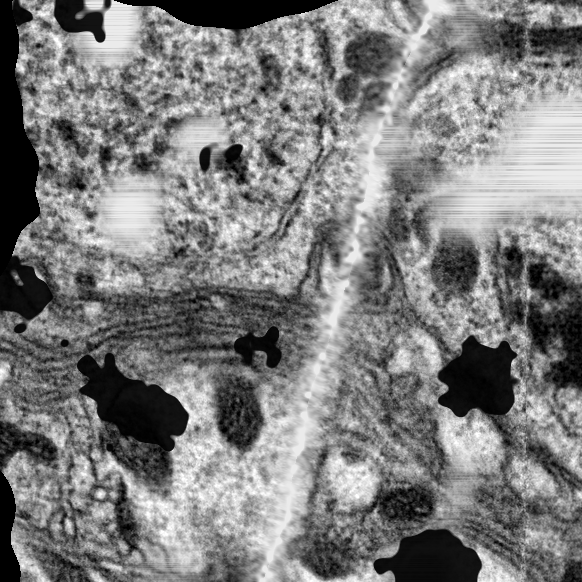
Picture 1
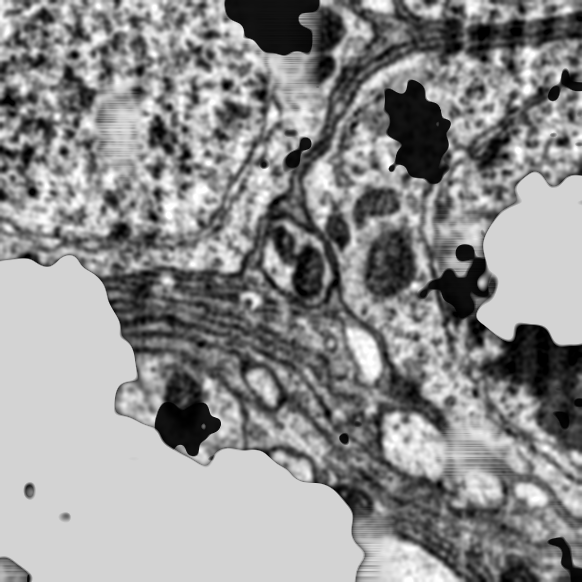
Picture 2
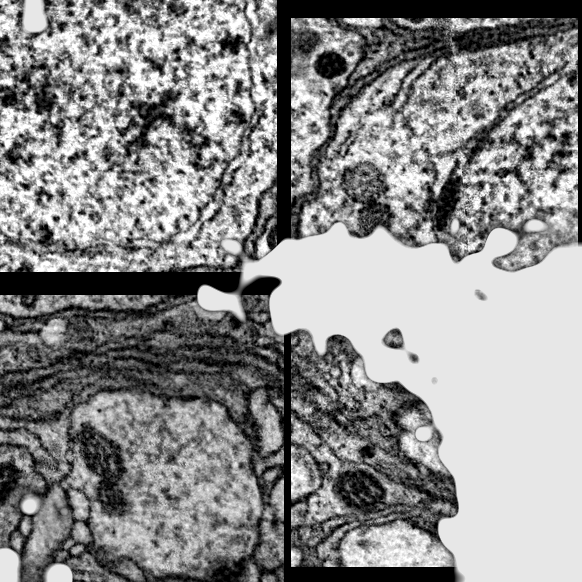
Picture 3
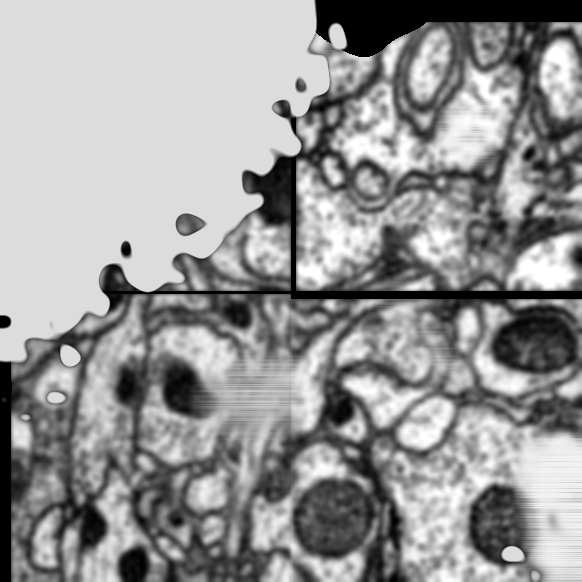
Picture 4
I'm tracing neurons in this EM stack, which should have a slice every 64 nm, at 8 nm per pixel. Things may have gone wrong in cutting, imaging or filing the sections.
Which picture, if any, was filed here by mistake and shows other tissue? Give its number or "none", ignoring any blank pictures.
4

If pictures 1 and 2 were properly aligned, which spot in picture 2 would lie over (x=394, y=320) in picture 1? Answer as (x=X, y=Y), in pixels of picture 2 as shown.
(x=333, y=314)

